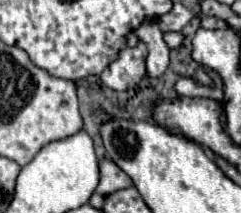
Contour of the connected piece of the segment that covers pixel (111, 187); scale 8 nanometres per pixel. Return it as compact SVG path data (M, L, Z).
M104 157L100 161L100 183L98 183L96 193L106 197L106 195L110 195L118 189L126 189L130 185L132 185L132 179L112 159Z

